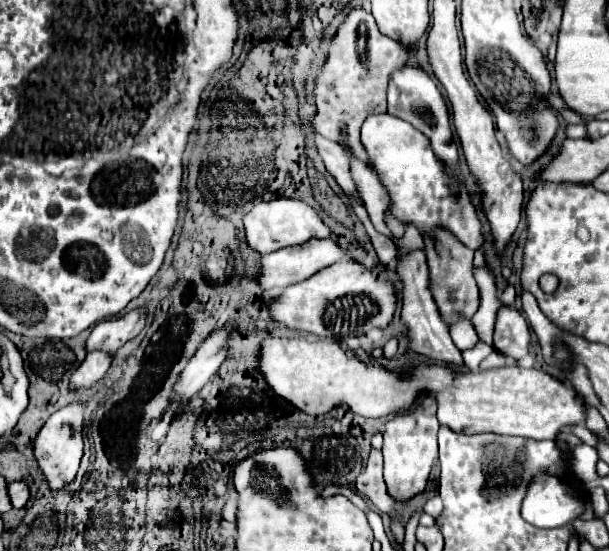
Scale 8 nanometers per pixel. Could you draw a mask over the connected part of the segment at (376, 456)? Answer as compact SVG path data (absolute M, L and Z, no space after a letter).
M376 449L370 451L368 465L366 465L364 473L360 473L358 479L356 479L356 489L364 499L366 497L366 501L376 505L384 513L388 513L394 507L394 501L386 493L386 483L384 483L384 477L382 477L380 451L376 451Z

